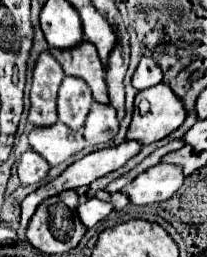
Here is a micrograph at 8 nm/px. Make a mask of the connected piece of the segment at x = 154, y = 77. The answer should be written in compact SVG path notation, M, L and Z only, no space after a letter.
M142 57L138 69L132 75L132 87L136 91L142 91L142 89L150 89L150 85L158 85L158 83L162 83L160 67L150 57Z

